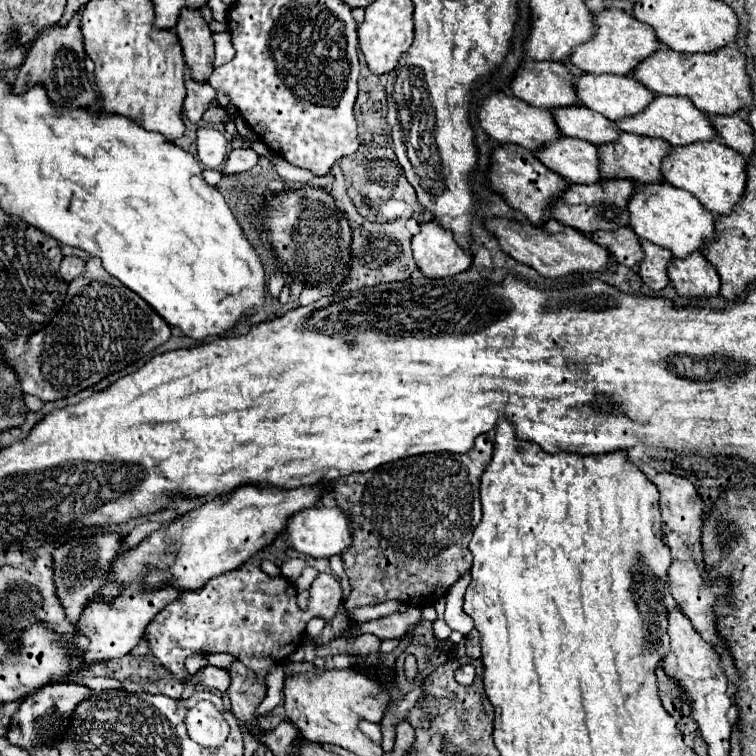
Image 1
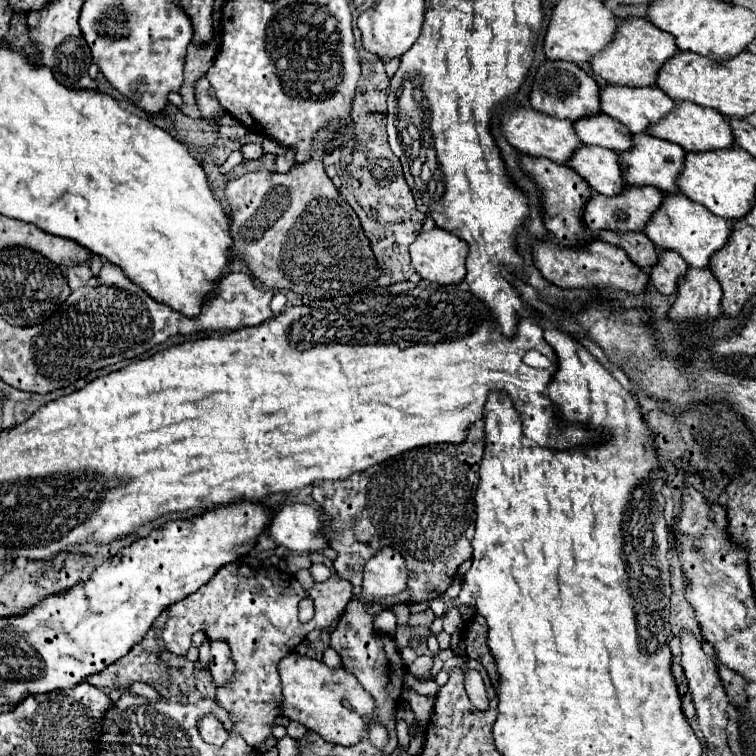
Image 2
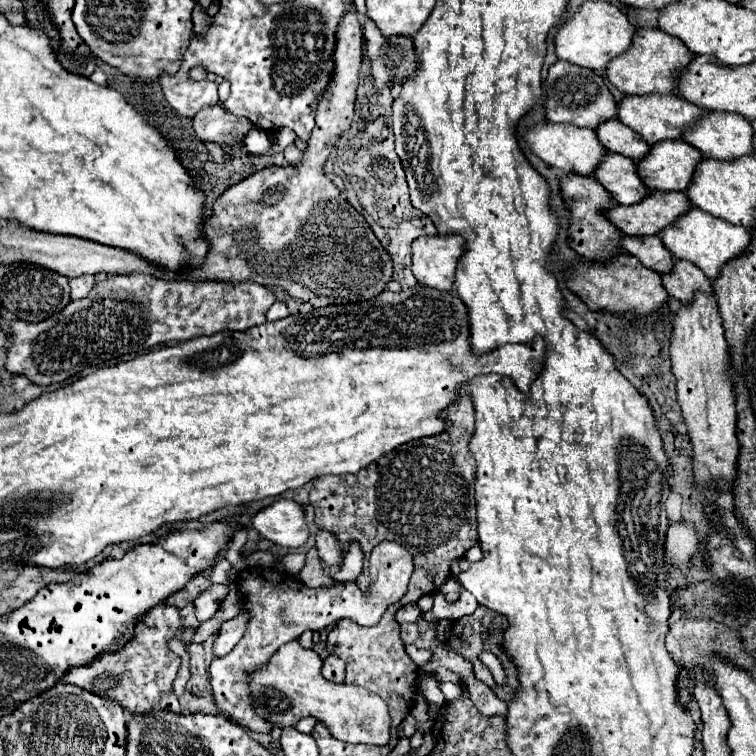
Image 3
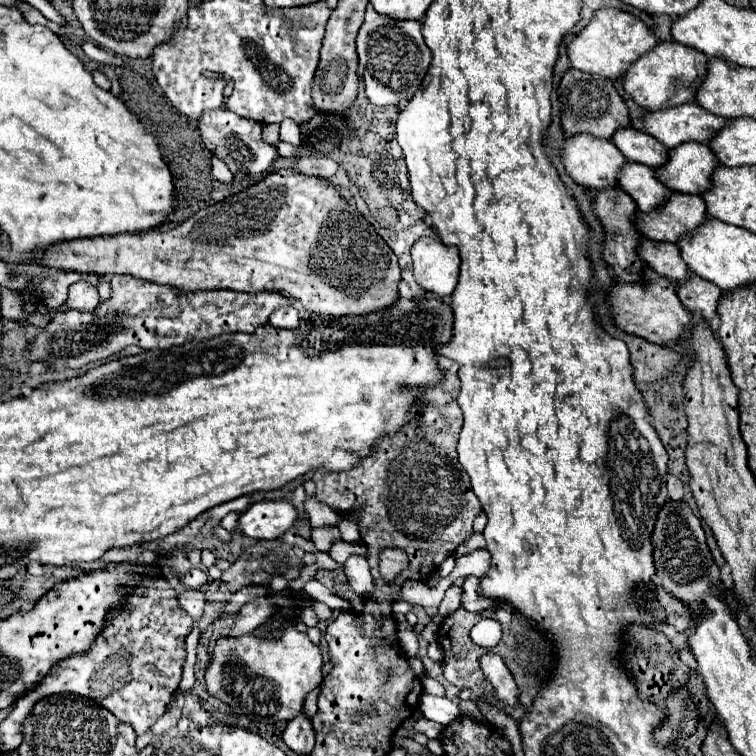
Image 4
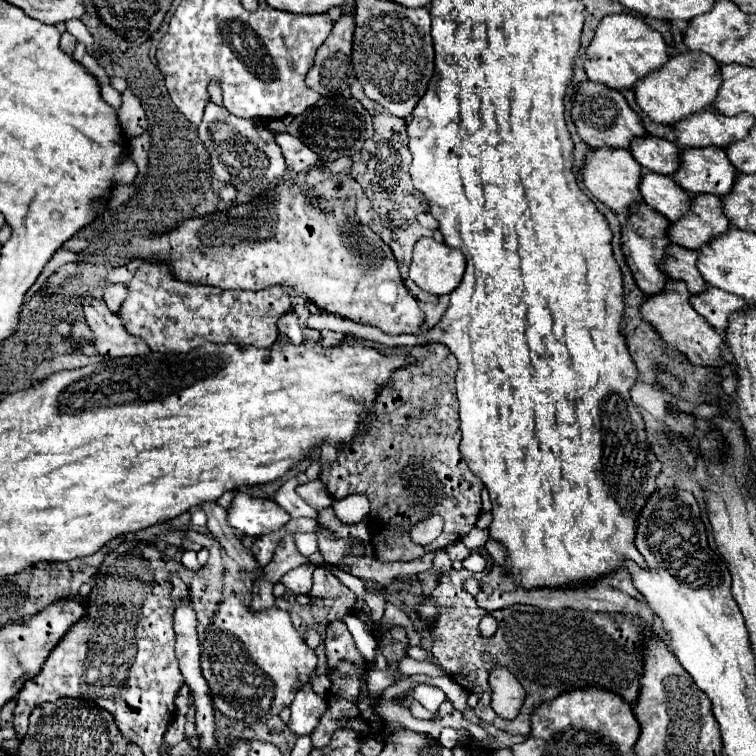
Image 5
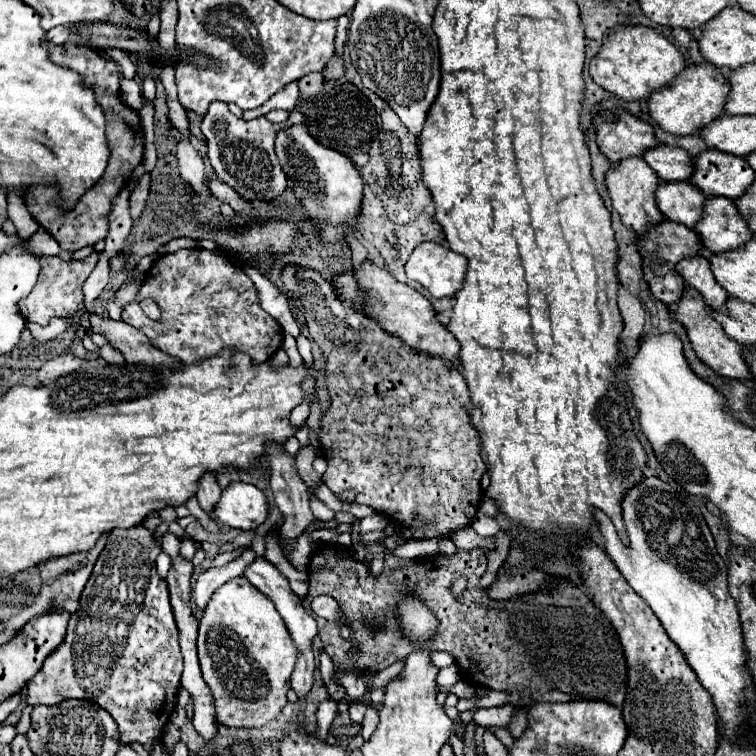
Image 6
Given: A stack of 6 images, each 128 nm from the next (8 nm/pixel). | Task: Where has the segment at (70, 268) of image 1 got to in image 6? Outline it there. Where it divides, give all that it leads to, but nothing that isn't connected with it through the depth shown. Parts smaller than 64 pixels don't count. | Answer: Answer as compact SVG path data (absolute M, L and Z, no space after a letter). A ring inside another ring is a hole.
M90 314L90 326L92 326L94 332L106 334L110 344L124 354L128 364L168 366L172 370L176 370L182 364L182 362L174 360L172 356L156 350L140 330L128 326L126 322L104 320L98 314Z

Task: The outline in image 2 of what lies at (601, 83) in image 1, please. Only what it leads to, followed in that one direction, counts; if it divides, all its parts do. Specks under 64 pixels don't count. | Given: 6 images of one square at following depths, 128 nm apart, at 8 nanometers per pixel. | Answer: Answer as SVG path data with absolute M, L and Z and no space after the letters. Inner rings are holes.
M606 86L602 92L602 112L622 122L632 134L648 132L652 124L666 118L674 108L676 100L660 92L656 86L648 88L624 88Z

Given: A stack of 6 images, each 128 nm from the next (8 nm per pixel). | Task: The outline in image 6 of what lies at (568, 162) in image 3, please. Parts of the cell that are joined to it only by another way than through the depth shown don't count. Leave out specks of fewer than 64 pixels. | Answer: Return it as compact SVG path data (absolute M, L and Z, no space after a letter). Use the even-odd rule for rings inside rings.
M628 158L620 164L616 164L608 174L606 174L606 186L608 186L608 194L612 198L612 206L618 210L622 224L636 232L638 236L646 236L648 228L654 224L664 222L664 214L660 212L658 204L656 204L656 188L660 186L660 178L658 174L644 162L644 158Z

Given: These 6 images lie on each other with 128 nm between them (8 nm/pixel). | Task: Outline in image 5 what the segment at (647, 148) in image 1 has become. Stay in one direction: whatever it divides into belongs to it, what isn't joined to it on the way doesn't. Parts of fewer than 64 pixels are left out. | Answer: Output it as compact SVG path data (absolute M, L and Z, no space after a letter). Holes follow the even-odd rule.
M686 148L680 154L680 172L672 176L690 194L716 194L726 196L732 192L738 170L726 156L726 150Z

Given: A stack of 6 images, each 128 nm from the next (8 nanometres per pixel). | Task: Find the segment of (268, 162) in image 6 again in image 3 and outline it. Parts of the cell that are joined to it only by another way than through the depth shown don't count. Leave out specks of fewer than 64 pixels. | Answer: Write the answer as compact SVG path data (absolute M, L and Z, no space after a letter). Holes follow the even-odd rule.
M222 106L202 108L194 116L194 130L202 142L216 142L232 150L242 150L242 140L252 128L250 120L232 116Z

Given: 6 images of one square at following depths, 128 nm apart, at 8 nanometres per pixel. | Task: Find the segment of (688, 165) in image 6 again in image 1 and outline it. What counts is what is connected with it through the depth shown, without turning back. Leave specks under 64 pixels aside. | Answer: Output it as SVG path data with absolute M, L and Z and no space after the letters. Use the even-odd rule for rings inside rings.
M586 106L558 108L554 110L556 124L562 128L560 132L570 138L580 138L590 144L602 146L608 142L616 142L620 138L620 128L606 116L588 110Z

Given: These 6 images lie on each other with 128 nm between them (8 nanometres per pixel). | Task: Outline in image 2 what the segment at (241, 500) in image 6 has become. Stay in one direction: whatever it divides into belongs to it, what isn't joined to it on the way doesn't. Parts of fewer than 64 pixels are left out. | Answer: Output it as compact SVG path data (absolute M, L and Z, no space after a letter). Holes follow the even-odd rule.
M284 504L276 510L268 524L268 536L294 552L318 552L326 540L316 534L320 526L320 510L306 504Z

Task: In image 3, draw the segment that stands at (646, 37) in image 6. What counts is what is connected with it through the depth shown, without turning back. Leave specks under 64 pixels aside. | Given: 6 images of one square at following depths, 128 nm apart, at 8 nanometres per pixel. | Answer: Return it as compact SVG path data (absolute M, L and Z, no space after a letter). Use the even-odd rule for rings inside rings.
M586 2L566 24L560 26L554 38L556 54L560 60L588 70L606 70L610 60L624 54L632 46L634 34L636 28L618 6L608 2Z

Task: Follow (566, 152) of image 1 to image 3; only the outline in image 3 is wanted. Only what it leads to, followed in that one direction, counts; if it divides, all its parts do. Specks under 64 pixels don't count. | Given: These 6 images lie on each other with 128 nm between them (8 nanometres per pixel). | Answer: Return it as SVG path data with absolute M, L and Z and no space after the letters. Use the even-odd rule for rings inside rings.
M610 152L604 158L604 164L596 168L594 178L600 180L604 188L610 188L612 196L616 196L620 204L638 204L650 194L636 170L636 162L620 154Z

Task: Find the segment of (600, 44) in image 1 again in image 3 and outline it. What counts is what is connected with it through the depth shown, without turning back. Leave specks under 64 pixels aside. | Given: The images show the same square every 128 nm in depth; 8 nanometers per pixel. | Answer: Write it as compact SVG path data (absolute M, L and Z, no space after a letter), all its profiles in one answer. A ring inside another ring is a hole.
M640 28L634 36L634 44L624 56L618 56L618 60L612 60L608 64L606 74L610 82L628 96L646 96L646 94L674 94L678 90L676 80L682 76L682 72L692 62L694 54L688 50L688 46L658 30L658 28Z

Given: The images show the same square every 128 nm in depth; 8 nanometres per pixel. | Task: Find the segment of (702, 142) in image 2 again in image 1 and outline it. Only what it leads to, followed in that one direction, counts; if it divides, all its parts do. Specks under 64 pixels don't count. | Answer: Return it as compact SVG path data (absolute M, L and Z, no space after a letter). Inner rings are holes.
M656 96L654 102L642 114L636 114L628 120L620 120L620 122L616 122L616 126L624 132L642 134L642 136L650 136L650 138L662 138L662 140L670 142L672 146L706 142L706 140L714 140L718 136L710 118L702 110L698 110L688 98L676 98L676 96Z

